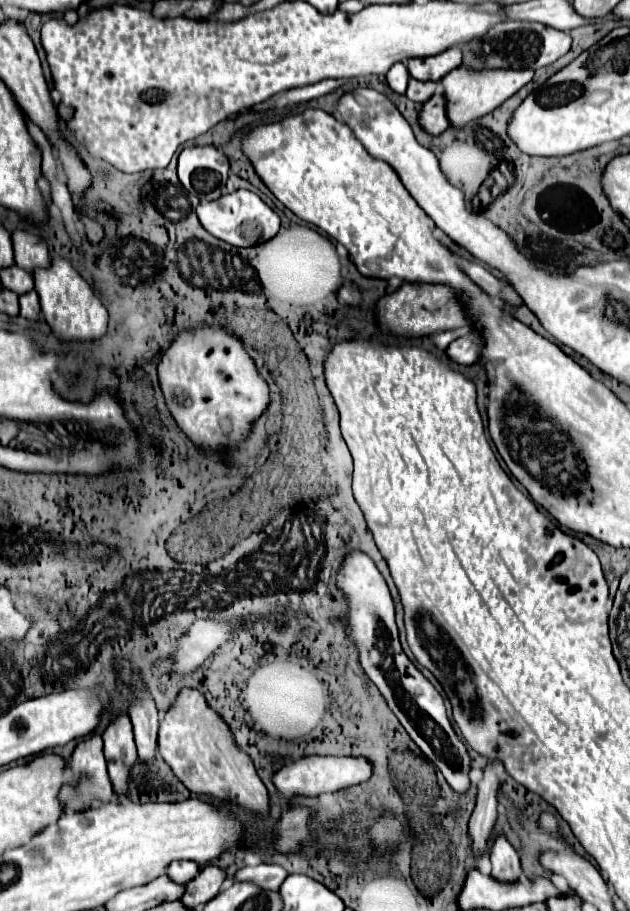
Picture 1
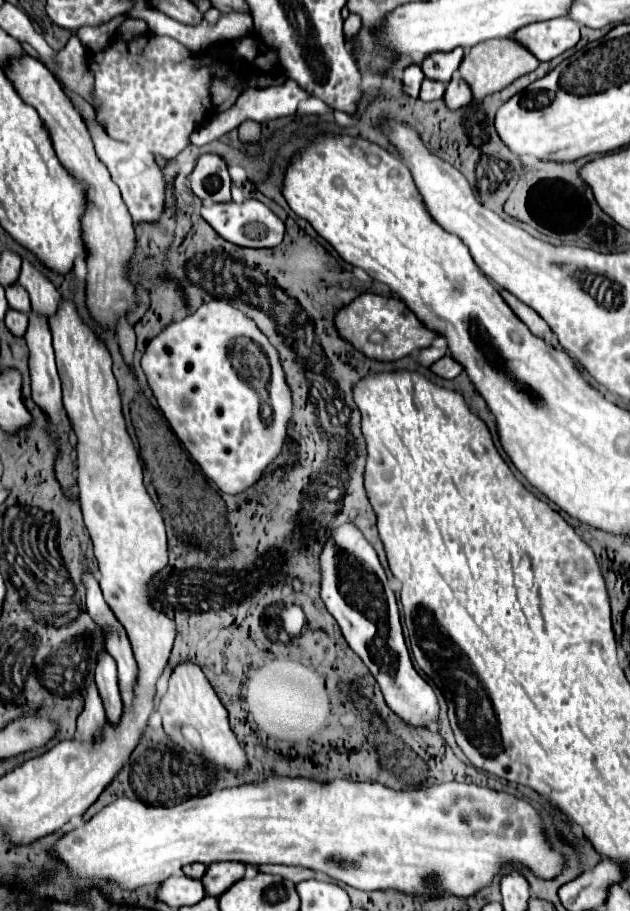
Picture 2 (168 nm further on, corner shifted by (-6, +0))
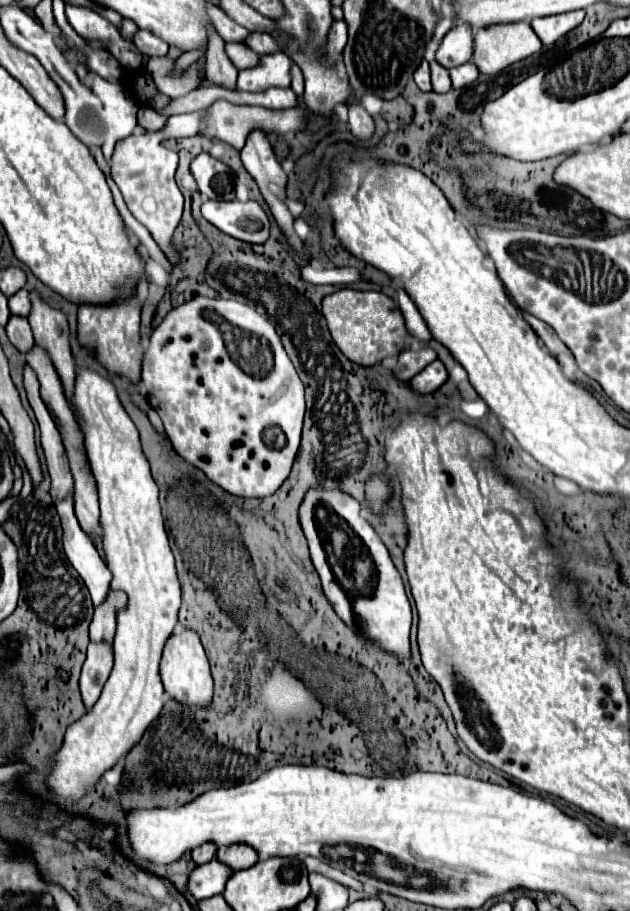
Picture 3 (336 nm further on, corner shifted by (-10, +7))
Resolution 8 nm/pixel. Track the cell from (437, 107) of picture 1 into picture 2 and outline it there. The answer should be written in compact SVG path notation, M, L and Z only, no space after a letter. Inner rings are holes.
M455 74L451 78L451 82L447 84L445 102L447 102L447 106L451 110L461 108L461 106L467 106L471 102L471 88L469 88L469 84L459 74Z

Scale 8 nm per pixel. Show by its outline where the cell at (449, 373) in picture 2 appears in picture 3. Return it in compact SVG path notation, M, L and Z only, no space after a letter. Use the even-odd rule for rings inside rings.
M437 359L437 361L429 363L421 373L417 373L417 375L411 379L411 387L413 387L417 393L431 393L431 391L439 389L445 381L447 381L447 369L445 369L445 365Z

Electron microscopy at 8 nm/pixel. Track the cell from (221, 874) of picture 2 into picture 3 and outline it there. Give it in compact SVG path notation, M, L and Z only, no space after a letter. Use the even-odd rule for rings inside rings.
M231 845L231 847L219 847L217 849L217 859L227 865L233 871L241 871L241 869L249 869L251 865L255 865L259 861L255 849L247 847L247 845Z

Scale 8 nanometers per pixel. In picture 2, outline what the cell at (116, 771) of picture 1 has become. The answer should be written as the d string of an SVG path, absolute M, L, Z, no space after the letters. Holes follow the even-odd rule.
M107 652L97 654L97 666L95 666L95 682L99 688L99 694L105 702L105 712L111 722L117 722L121 718L121 694L117 686L117 666L115 660Z

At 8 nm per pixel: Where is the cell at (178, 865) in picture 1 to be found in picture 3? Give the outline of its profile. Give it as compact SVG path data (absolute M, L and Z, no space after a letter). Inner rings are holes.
M205 843L199 849L195 849L195 853L191 853L191 857L197 865L203 865L203 863L209 863L215 857L215 851L217 851L217 847L213 843Z

